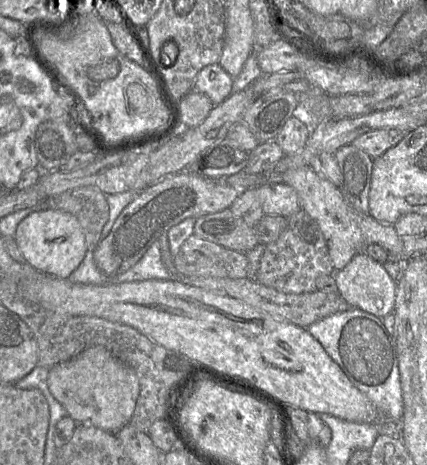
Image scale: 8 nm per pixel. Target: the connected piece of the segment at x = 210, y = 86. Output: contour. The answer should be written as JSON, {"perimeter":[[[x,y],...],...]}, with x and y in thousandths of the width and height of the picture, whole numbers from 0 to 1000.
{"perimeter":[[[513,135],[480,142],[454,174],[459,196],[480,202],[508,228],[543,202],[548,168]]]}

